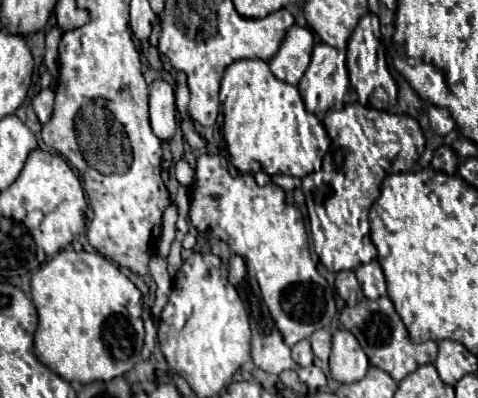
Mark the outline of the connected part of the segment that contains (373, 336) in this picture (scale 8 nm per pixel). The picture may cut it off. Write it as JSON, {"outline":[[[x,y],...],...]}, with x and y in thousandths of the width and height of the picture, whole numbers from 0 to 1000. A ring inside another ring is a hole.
{"outline":[[[799,744],[791,754],[762,749],[741,774],[724,769],[711,784],[711,809],[720,814],[724,829],[732,829],[745,844],[745,854],[762,874],[774,915],[787,920],[787,925],[799,925],[803,935],[812,935],[828,960],[837,960],[845,945],[866,935],[874,920],[904,915],[912,905],[916,864],[908,854],[895,854],[895,859],[883,859],[883,864],[866,864],[858,854],[858,844],[854,844],[854,829],[849,829],[845,809],[828,789],[824,764],[816,759],[812,744]]]}

